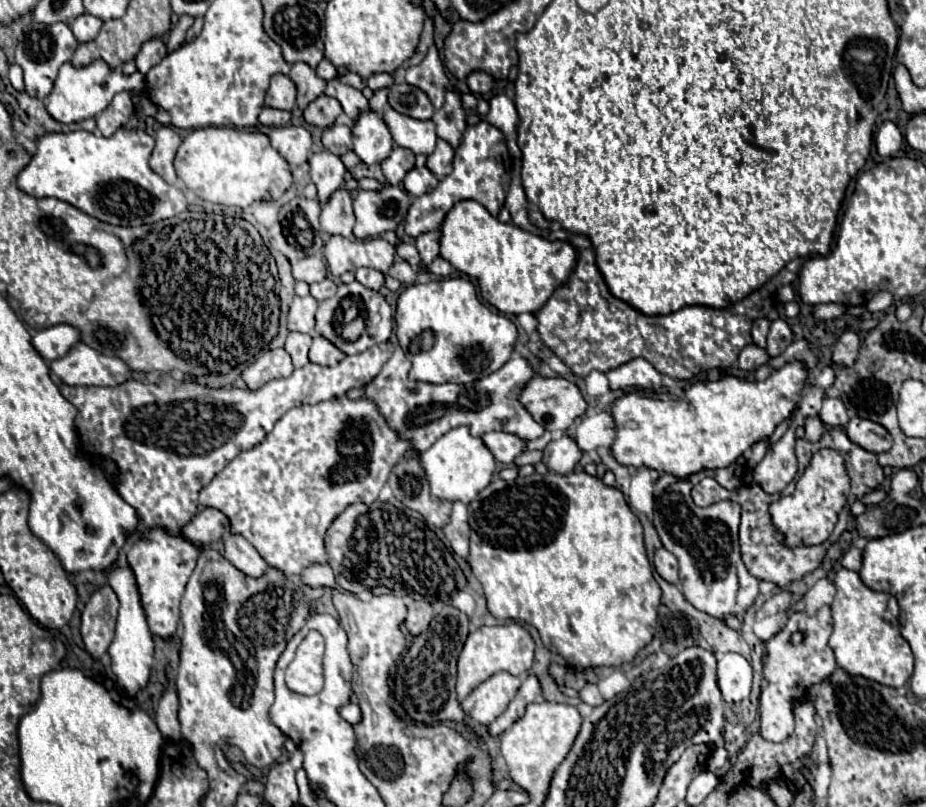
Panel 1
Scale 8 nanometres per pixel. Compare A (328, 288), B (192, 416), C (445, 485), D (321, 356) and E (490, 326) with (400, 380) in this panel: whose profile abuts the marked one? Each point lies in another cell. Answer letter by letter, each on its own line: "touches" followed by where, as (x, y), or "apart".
A: apart
B: touches (376, 376)
C: touches (448, 431)
D: apart
E: touches (446, 382)

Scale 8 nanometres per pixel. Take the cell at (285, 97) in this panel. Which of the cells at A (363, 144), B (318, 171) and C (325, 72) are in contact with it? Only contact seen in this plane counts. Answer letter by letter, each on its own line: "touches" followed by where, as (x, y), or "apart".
A: apart
B: apart
C: apart

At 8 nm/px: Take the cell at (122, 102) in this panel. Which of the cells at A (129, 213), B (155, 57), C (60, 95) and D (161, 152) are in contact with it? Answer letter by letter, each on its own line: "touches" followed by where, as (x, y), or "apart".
A: touches (113, 133)
B: apart
C: touches (110, 102)
D: apart

